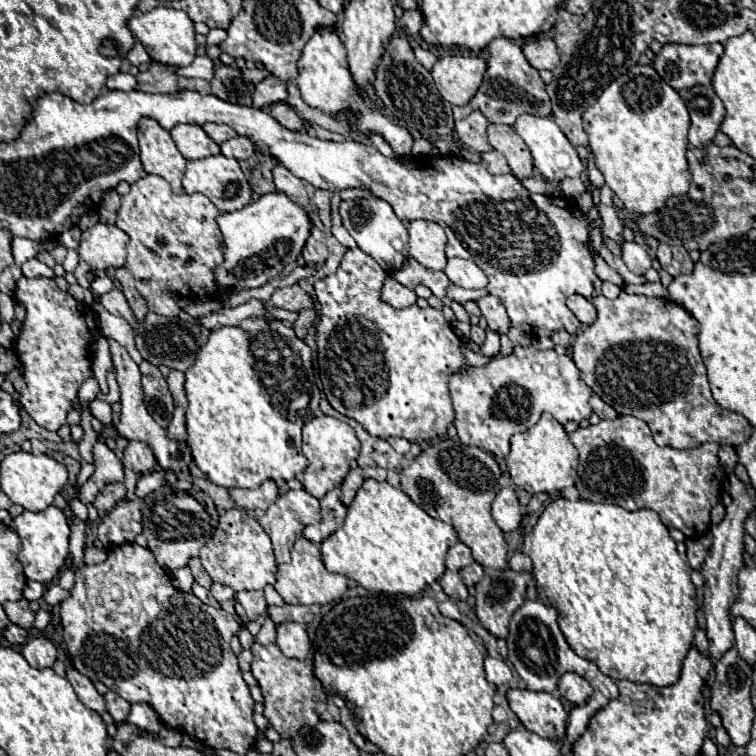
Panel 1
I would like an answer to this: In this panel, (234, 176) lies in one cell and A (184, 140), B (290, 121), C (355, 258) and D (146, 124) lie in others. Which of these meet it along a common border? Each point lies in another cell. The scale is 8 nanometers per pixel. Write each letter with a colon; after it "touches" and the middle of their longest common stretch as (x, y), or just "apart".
A: touches (204, 158)
B: apart
C: apart
D: touches (183, 176)

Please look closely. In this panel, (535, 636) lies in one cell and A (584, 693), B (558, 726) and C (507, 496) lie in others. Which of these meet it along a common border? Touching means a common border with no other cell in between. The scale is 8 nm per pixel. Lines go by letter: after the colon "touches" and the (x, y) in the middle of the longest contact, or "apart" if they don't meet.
A: touches (576, 674)
B: touches (540, 691)
C: apart

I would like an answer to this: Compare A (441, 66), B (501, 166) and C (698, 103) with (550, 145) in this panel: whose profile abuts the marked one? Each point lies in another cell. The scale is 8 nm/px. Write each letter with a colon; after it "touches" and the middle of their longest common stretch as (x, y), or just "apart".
A: apart
B: apart
C: apart

